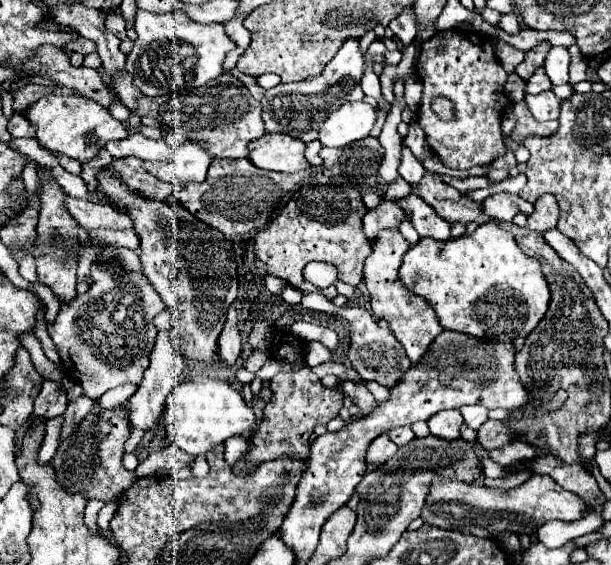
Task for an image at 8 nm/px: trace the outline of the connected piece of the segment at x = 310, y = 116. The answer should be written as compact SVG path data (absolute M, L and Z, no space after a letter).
M349 39L343 43L339 53L325 65L325 71L319 77L309 77L297 83L281 83L265 93L261 99L265 133L285 133L303 143L315 141L319 127L323 125L327 113L335 111L345 101L363 101L365 93L361 91L361 77L365 71L365 57L359 51L359 39Z

